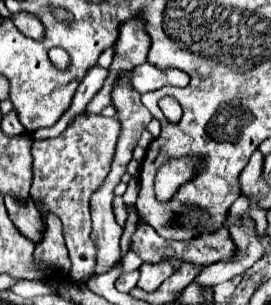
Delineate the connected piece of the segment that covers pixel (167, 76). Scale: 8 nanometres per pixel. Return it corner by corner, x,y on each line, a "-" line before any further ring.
142,63
132,69
130,73
130,85
138,93
148,93
152,89
160,89
164,85
174,85
174,87
186,87
188,85
188,75
180,69
168,69
162,71
150,63

